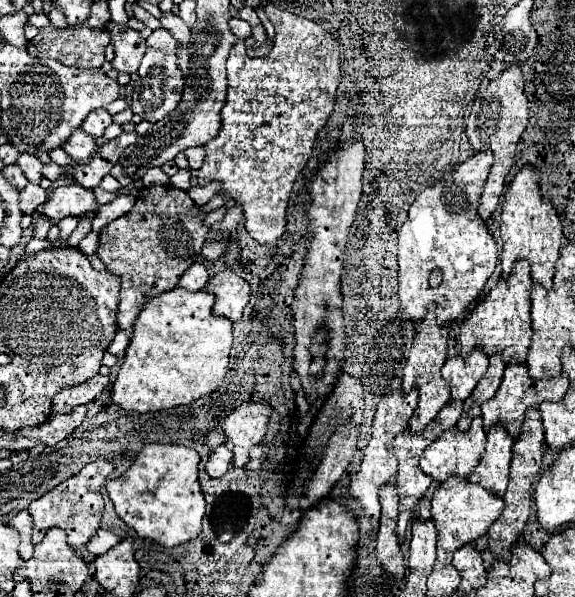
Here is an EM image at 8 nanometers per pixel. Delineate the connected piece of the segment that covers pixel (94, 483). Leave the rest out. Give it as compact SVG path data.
M98 462L88 464L82 472L78 472L76 476L68 478L66 482L58 484L56 488L52 488L50 492L46 492L42 498L30 502L28 512L34 518L34 530L32 530L32 542L40 542L46 534L48 528L58 526L62 530L66 530L68 536L68 544L76 550L80 546L84 546L92 534L98 530L100 526L100 518L104 512L104 500L102 500L102 486L106 484L106 480L110 478L114 466L98 466Z

